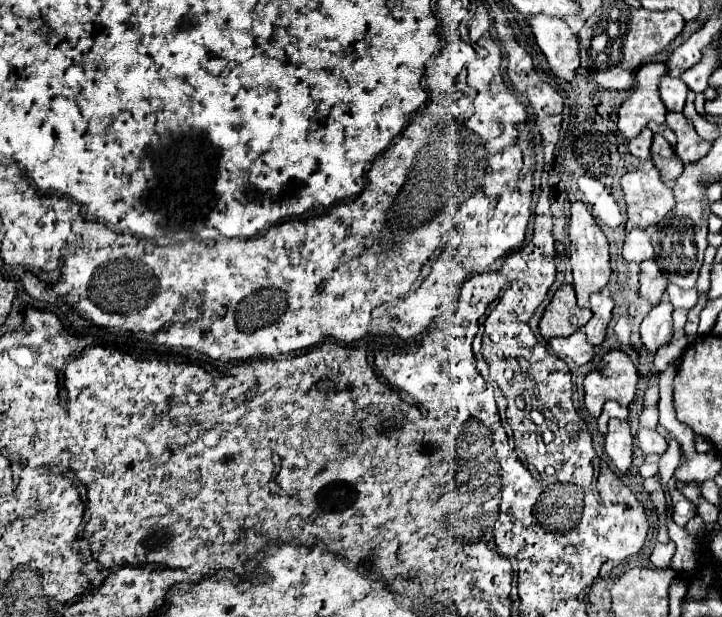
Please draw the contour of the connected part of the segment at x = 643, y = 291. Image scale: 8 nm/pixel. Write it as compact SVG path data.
M648 259L642 261L642 271L640 271L640 295L646 297L652 305L660 303L668 285L668 279L664 277L664 273L660 273L656 261Z

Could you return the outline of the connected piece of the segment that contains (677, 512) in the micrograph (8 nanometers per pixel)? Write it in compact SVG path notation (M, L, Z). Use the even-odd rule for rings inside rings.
M672 489L670 495L672 495L672 501L674 501L674 515L672 515L674 523L680 525L680 527L684 527L696 515L696 507L678 489Z

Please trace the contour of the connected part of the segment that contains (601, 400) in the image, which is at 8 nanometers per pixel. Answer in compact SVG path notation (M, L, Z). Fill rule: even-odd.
M608 351L600 361L598 369L588 373L584 379L584 403L592 417L600 417L606 401L614 399L628 407L636 395L638 371L624 351Z

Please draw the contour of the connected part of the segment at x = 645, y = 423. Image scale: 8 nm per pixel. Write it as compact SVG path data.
M646 407L640 415L640 427L656 429L656 425L658 425L658 409L656 407Z

